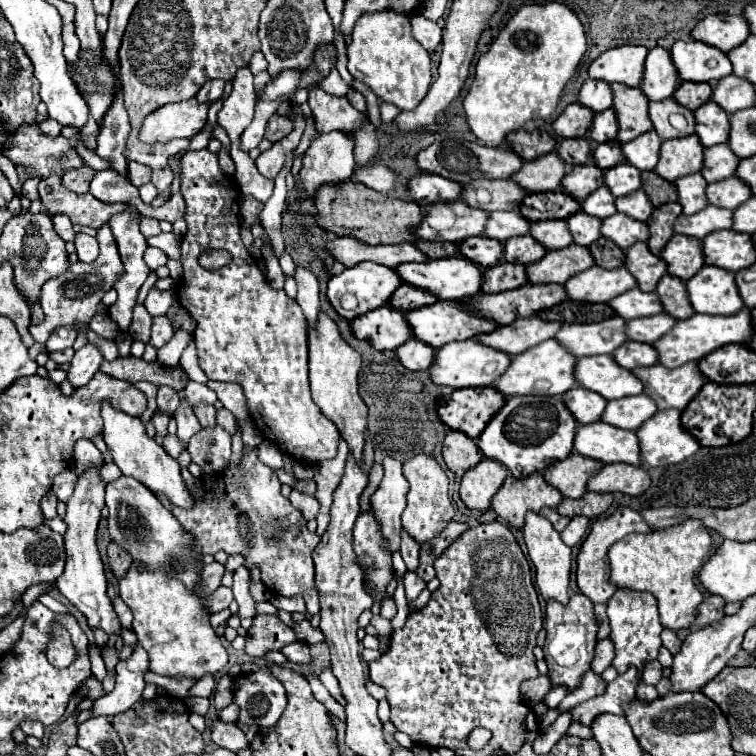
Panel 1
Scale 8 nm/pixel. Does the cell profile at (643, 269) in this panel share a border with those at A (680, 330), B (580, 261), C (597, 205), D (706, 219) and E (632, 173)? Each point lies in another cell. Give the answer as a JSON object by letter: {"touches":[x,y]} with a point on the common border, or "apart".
{"A":"apart","B":"apart","C":"apart","D":"apart","E":"apart"}

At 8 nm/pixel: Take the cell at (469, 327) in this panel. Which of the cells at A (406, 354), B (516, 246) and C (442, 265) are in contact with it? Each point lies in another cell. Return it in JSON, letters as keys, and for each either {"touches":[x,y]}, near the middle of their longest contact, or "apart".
{"A":{"touches":[423,342]},"B":"apart","C":{"touches":[448,300]}}

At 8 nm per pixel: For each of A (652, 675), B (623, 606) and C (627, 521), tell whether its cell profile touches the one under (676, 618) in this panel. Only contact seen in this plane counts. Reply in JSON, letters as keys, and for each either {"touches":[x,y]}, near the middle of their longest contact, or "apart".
{"A":"apart","B":{"touches":[653,596]},"C":{"touches":[611,545]}}

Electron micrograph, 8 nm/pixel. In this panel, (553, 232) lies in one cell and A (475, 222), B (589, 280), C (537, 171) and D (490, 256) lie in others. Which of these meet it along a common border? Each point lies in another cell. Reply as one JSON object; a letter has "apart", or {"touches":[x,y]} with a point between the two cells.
{"A":"apart","B":"apart","C":"apart","D":"apart"}

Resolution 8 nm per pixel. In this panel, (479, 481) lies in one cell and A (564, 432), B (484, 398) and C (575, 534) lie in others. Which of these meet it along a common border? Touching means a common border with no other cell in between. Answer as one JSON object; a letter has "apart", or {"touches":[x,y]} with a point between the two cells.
{"A":{"touches":[498,462]},"B":"apart","C":"apart"}

